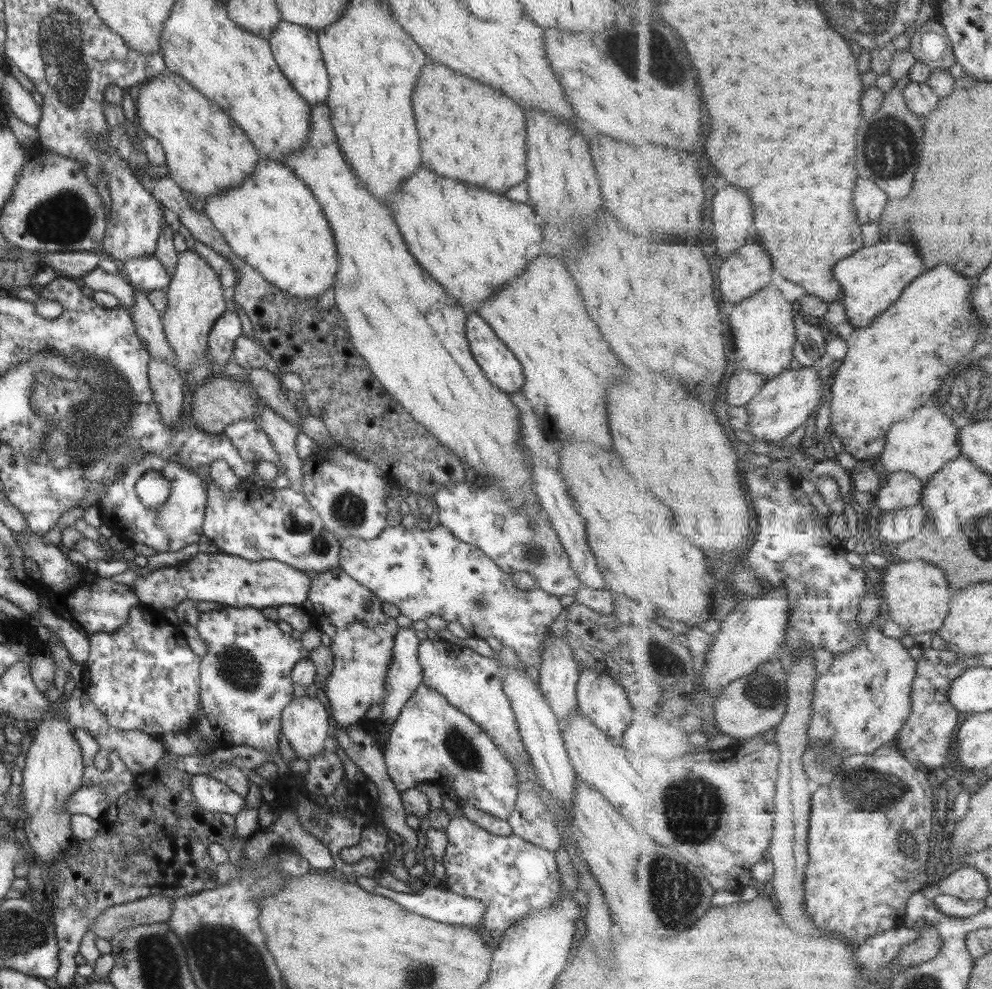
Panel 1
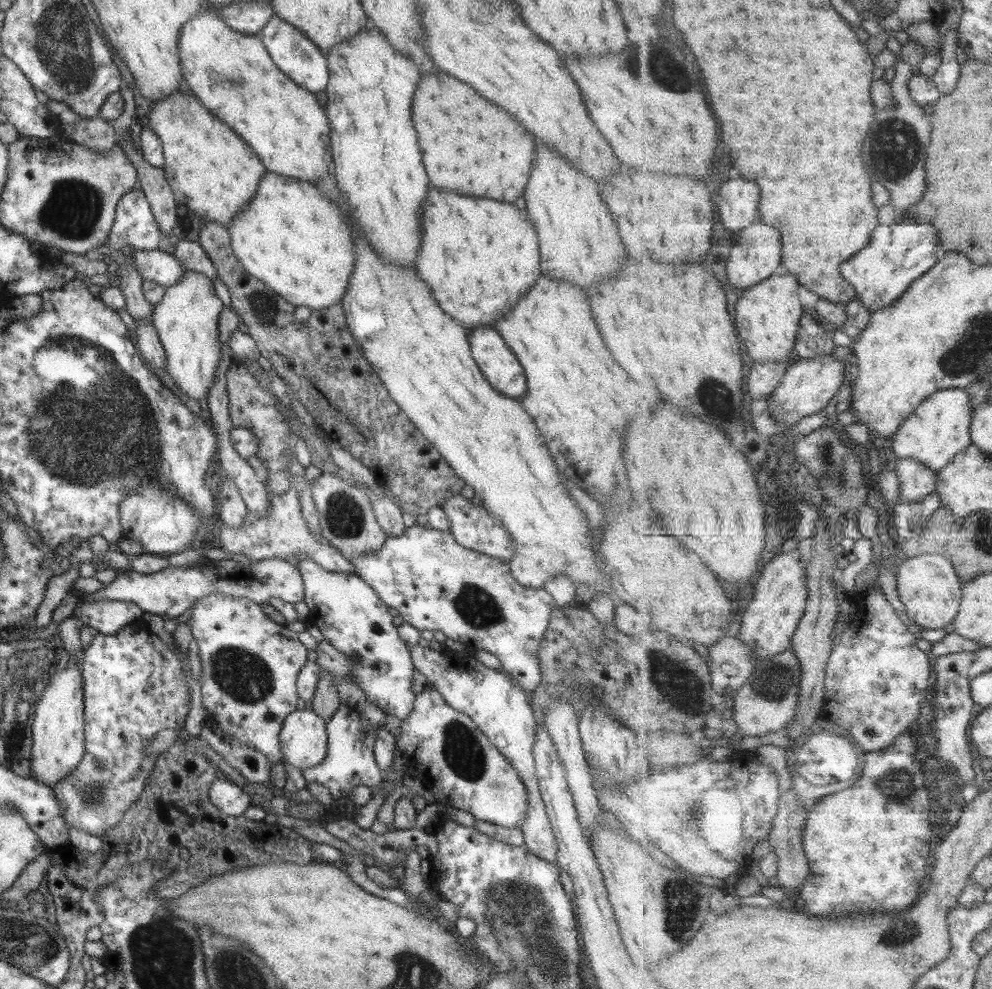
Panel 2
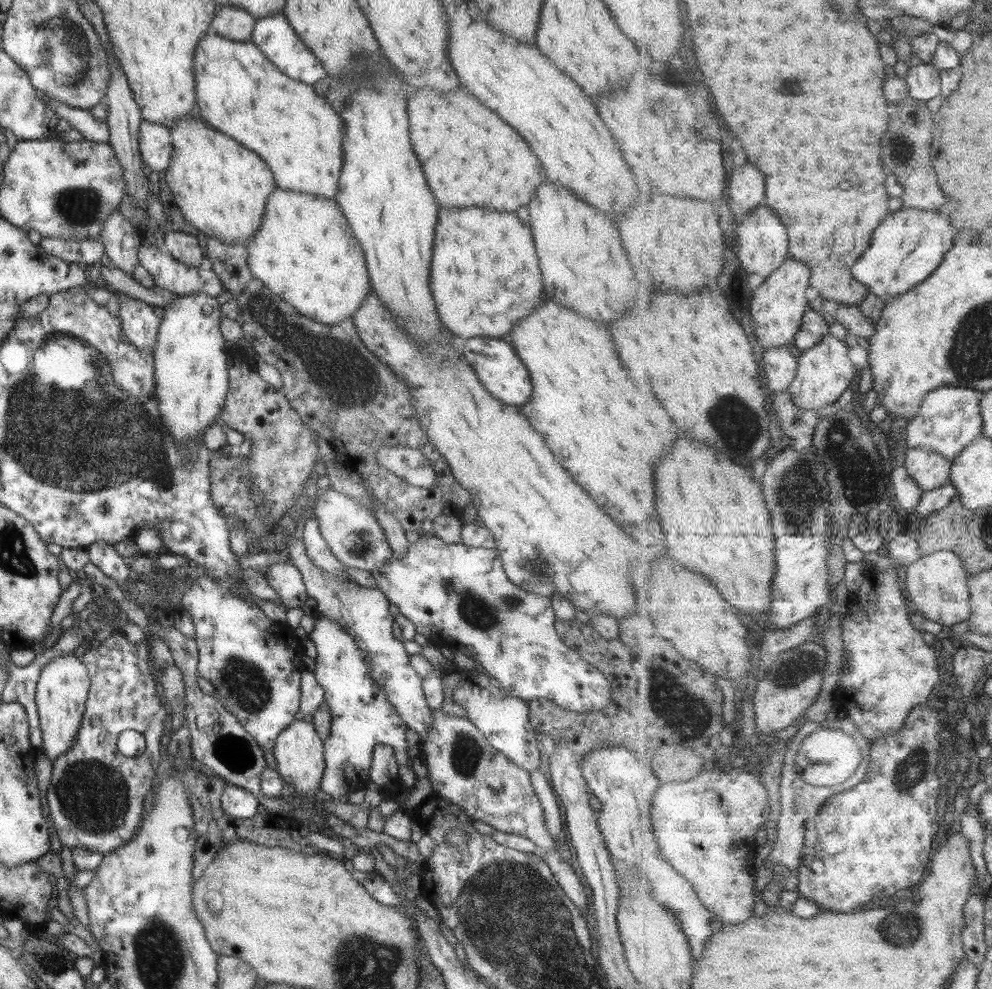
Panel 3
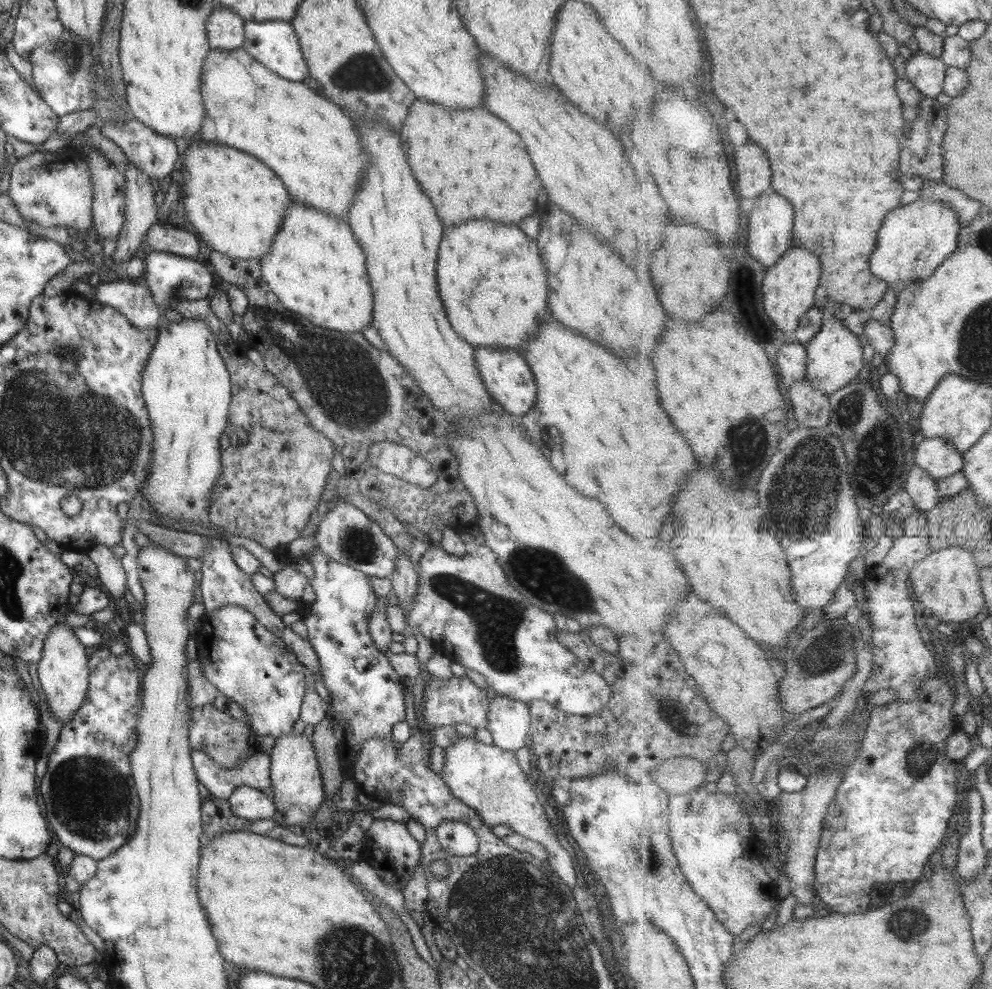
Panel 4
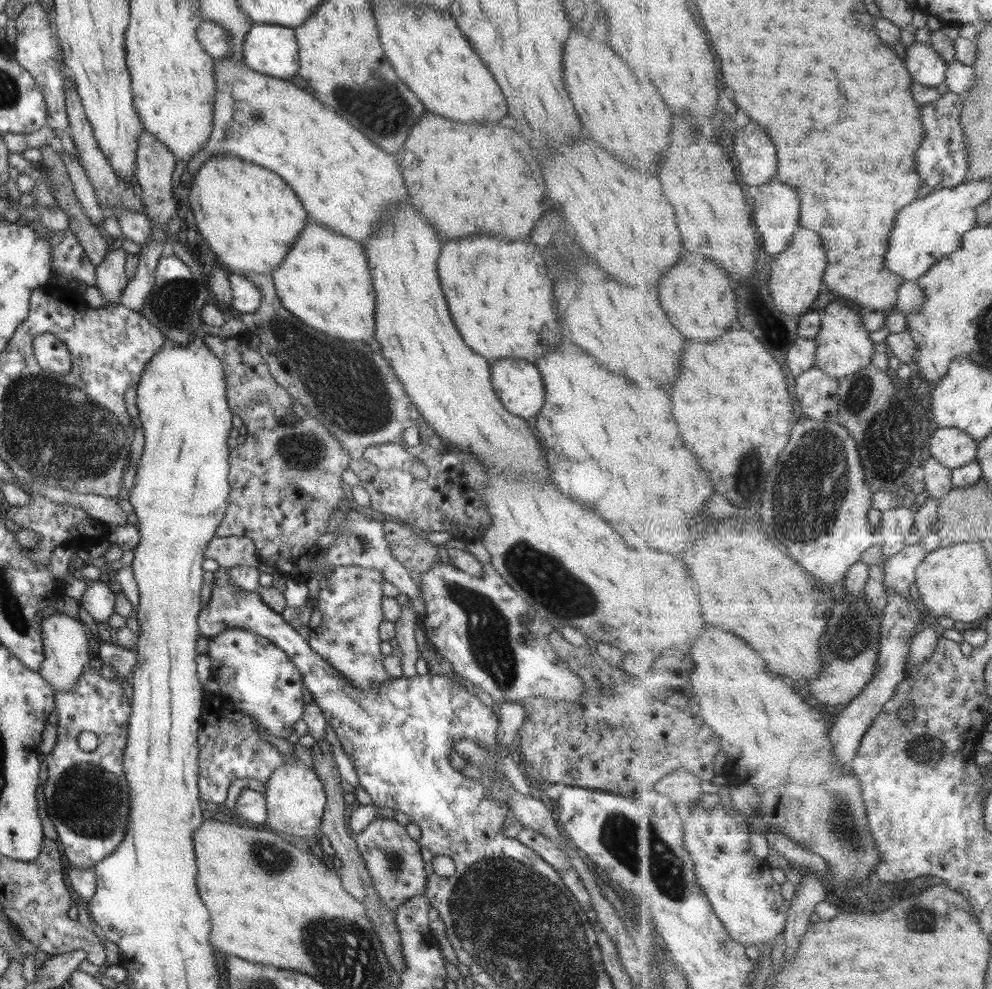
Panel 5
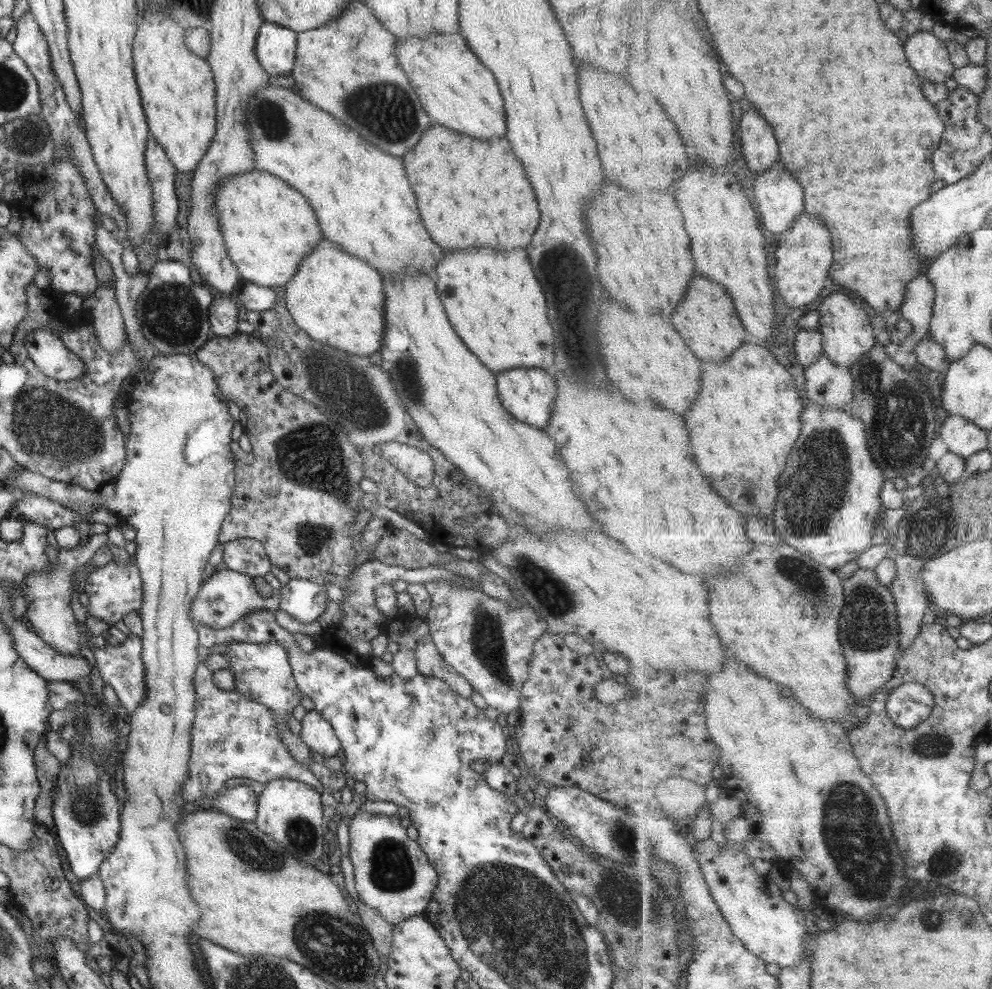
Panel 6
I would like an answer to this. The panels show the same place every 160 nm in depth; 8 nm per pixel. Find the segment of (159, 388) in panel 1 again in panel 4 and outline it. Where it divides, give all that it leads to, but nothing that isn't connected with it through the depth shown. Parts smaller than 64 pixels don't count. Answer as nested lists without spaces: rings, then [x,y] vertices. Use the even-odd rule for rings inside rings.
[[[102,280],[96,286],[95,300],[113,307],[139,330],[154,330],[162,323],[160,308],[153,302],[145,283],[144,286],[140,285],[140,280]]]

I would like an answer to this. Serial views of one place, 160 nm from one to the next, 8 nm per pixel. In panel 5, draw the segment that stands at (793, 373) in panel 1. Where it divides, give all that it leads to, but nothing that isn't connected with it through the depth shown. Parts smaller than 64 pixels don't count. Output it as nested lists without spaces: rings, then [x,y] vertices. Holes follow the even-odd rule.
[[[834,302],[825,307],[821,317],[822,327],[816,338],[817,368],[840,380],[859,373],[863,368],[871,364],[871,358],[875,354],[875,343],[869,338],[869,332],[865,330],[865,326],[861,322],[861,316],[857,312],[853,312],[851,308],[843,306],[843,304]]]

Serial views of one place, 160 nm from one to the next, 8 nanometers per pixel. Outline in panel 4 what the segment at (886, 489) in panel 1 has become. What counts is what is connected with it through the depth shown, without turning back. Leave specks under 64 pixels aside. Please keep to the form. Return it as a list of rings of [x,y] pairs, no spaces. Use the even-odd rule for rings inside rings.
[[[942,436],[925,438],[915,450],[915,464],[939,481],[959,473],[965,466],[964,453]]]

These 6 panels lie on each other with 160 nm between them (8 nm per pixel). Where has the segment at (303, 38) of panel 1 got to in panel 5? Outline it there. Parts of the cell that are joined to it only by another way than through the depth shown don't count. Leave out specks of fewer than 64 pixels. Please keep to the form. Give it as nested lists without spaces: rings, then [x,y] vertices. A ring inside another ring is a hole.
[[[250,23],[241,45],[242,62],[257,74],[265,74],[277,80],[288,81],[299,69],[298,46],[294,29],[289,27]]]

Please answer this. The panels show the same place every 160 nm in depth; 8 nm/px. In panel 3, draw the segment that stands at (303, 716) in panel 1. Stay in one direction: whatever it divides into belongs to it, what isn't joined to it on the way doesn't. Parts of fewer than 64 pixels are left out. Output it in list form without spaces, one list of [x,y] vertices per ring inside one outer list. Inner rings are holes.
[[[295,719],[286,726],[275,739],[272,753],[276,761],[277,772],[283,782],[293,784],[294,794],[316,802],[321,795],[318,790],[318,782],[324,769],[324,758],[322,755],[323,745],[317,731],[311,722],[303,719]]]

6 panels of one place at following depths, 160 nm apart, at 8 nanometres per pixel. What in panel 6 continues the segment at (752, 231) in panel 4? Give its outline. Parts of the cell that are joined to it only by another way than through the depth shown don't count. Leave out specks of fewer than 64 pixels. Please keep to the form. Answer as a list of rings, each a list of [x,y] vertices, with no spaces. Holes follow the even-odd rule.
[[[781,162],[770,166],[763,174],[756,175],[754,196],[764,228],[775,237],[791,230],[793,225],[796,224],[795,220],[805,212],[803,186],[785,170],[785,166]]]

